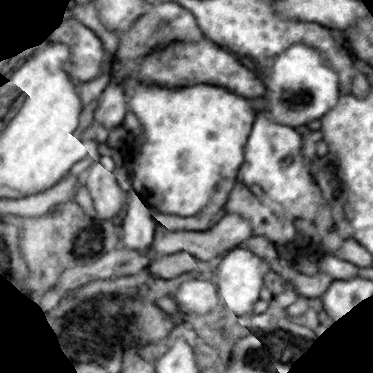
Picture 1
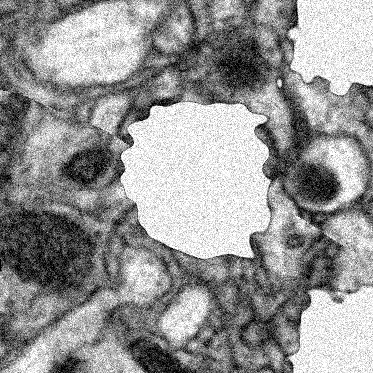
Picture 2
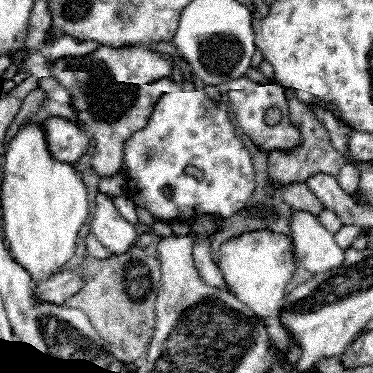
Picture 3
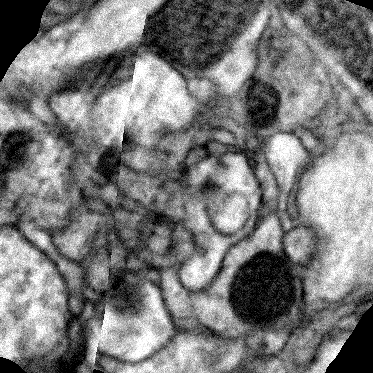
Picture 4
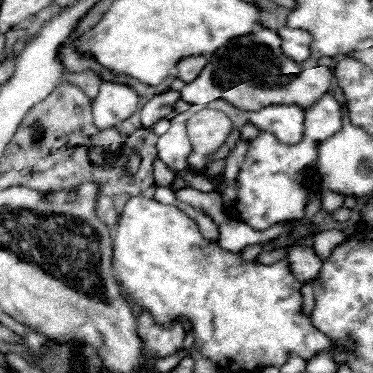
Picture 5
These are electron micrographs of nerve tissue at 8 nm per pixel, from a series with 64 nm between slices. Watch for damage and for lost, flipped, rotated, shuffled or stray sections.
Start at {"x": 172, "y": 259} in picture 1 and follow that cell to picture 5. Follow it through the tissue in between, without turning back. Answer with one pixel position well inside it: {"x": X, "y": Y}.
{"x": 306, "y": 263}

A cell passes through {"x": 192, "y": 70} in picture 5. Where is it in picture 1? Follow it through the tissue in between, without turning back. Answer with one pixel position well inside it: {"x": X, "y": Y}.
{"x": 86, "y": 59}

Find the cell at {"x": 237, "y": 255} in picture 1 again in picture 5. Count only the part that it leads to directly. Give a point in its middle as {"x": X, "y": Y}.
{"x": 159, "y": 342}

